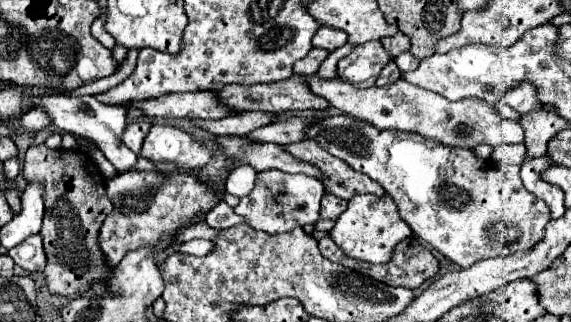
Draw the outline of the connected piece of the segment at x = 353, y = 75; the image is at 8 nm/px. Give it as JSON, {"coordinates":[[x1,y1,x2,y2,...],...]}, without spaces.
{"coordinates":[[367,42,355,46,349,56,339,60,339,76,353,86,369,88,375,84,379,72,391,58,387,56,381,42]]}

